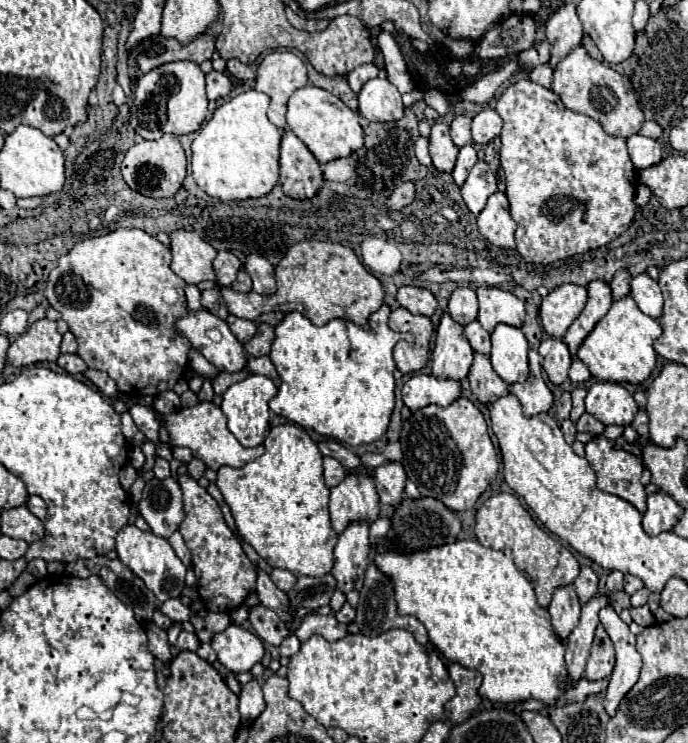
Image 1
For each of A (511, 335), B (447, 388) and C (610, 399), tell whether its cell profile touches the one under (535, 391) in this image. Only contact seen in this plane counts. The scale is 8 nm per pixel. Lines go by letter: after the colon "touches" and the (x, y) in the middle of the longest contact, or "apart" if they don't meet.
A: touches (528, 370)
B: apart
C: apart

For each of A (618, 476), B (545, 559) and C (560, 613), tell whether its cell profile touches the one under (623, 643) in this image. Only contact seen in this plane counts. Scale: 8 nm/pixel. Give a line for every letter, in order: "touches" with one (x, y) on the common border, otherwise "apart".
A: apart
B: apart
C: apart

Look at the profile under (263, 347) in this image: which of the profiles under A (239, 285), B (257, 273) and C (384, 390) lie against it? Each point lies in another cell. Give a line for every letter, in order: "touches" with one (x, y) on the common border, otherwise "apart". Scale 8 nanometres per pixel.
A: apart
B: apart
C: touches (273, 341)

